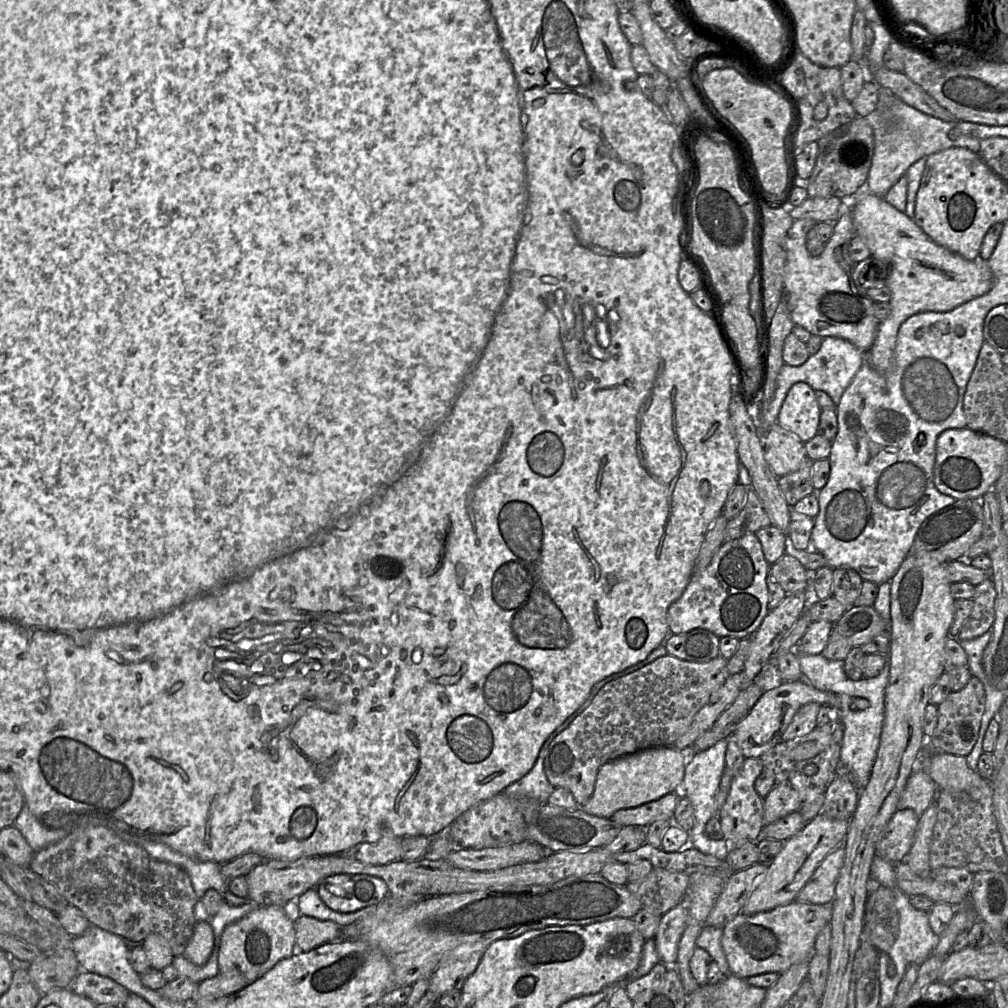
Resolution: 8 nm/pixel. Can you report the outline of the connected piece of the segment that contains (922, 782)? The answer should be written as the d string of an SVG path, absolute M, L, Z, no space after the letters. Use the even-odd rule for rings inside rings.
M926 770L915 771L906 782L898 801L898 809L910 808L920 816L934 799L937 802L939 790Z

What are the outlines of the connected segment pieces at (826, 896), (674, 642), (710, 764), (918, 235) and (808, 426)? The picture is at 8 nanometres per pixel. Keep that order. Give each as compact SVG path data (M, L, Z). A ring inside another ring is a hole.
M842 843L825 857L795 900L820 905L832 903L844 858Z
M694 628L690 631L669 634L664 642L667 654L692 662L707 662L719 656L718 637L713 632Z
M720 740L706 750L692 752L685 766L685 773L681 785L680 793L688 798L694 810L694 826L690 831L690 843L688 846L694 847L704 854L712 855L718 859L725 859L730 851L731 845L725 839L713 840L705 835L705 825L717 815L717 793L721 778L725 770L725 754L727 750L727 740Z
M869 194L853 207L855 234L863 238L871 256L889 264L885 286L891 291L890 314L880 321L875 340L864 352L864 362L880 375L894 371L894 354L900 325L920 312L948 312L986 294L993 282L987 261L980 257L967 260L935 243L904 212L889 204L884 197Z
M803 382L788 391L777 416L777 423L806 443L818 433L821 408L815 391Z

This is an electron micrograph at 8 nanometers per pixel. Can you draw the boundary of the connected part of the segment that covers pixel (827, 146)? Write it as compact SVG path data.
M856 117L818 140L819 152L808 179L809 197L848 197L867 182L874 152L872 121Z

